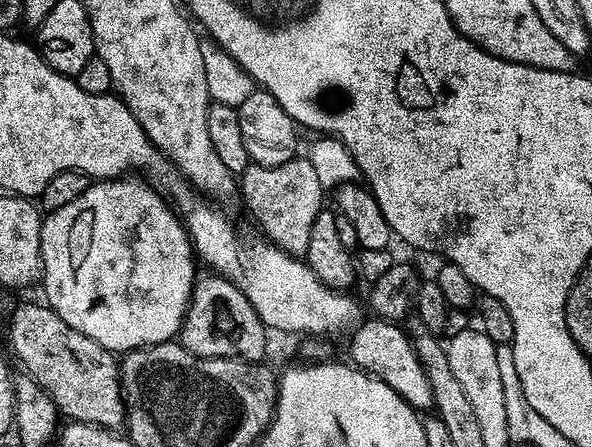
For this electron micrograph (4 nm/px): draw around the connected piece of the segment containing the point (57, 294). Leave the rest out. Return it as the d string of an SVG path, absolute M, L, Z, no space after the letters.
M122 176L94 181L87 188L87 192L71 200L71 204L63 204L63 208L48 211L41 224L41 269L45 294L49 297L46 298L48 305L52 306L53 311L67 324L71 324L75 332L83 332L83 336L91 336L95 344L114 352L137 350L140 346L154 346L178 337L181 323L185 320L185 309L189 307L189 297L193 291L195 281L193 262L195 263L195 251L193 243L189 241L189 232L185 229L184 221L179 217L176 209L141 176Z

